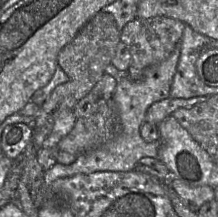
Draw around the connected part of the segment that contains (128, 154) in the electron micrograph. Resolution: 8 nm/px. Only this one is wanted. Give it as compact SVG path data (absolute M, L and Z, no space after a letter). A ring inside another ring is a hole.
M180 42L167 59L146 68L142 80L138 82L132 81L126 74L116 78L118 83L113 100L116 103L121 119L120 133L101 147L79 154L72 164L65 165L58 162L54 164L44 173L45 187L56 179L71 177L76 174L90 174L99 171L132 171L136 169L138 161L143 157L158 157L161 146L160 141L146 142L141 136L141 127L146 121L148 108L153 103L169 97L179 58Z

